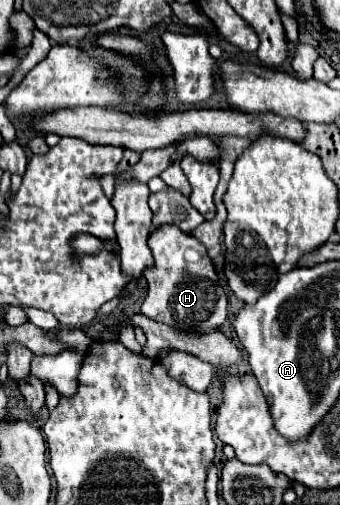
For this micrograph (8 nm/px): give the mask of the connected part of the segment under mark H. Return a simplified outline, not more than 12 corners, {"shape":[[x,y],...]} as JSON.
{"shape":[[165,226],[149,236],[141,314],[213,332],[227,294],[201,242]]}

